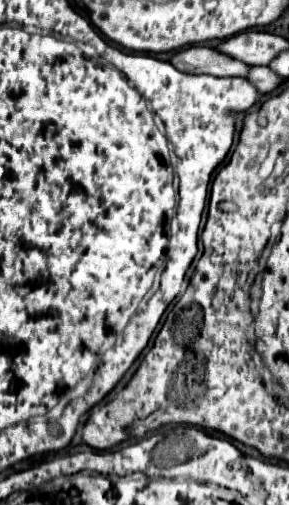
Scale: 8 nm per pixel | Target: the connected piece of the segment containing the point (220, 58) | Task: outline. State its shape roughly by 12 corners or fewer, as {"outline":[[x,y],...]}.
{"outline":[[192,45],[170,63],[192,75],[246,77],[246,65]]}

